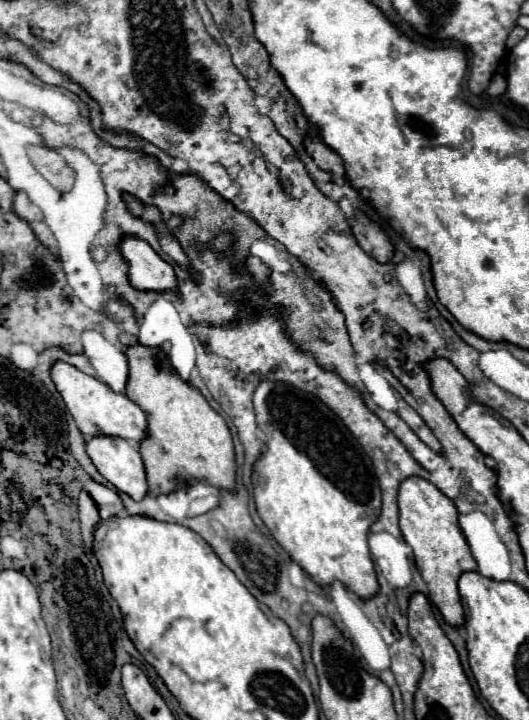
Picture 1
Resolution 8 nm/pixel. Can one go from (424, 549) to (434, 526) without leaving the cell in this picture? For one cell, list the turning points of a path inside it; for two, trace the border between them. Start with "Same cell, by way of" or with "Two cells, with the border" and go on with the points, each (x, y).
Same cell, by way of (426, 528)

